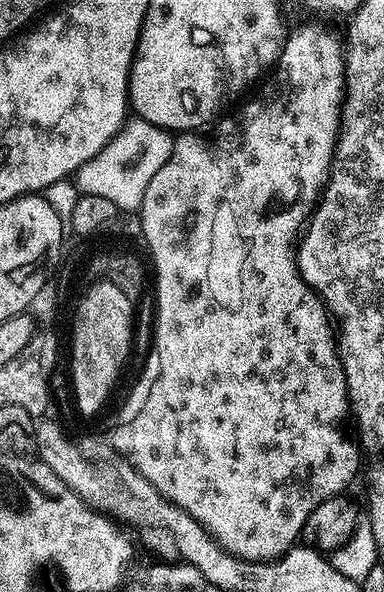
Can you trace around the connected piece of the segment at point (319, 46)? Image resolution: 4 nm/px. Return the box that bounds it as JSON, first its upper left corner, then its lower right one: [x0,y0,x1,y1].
[111,24,361,561]

